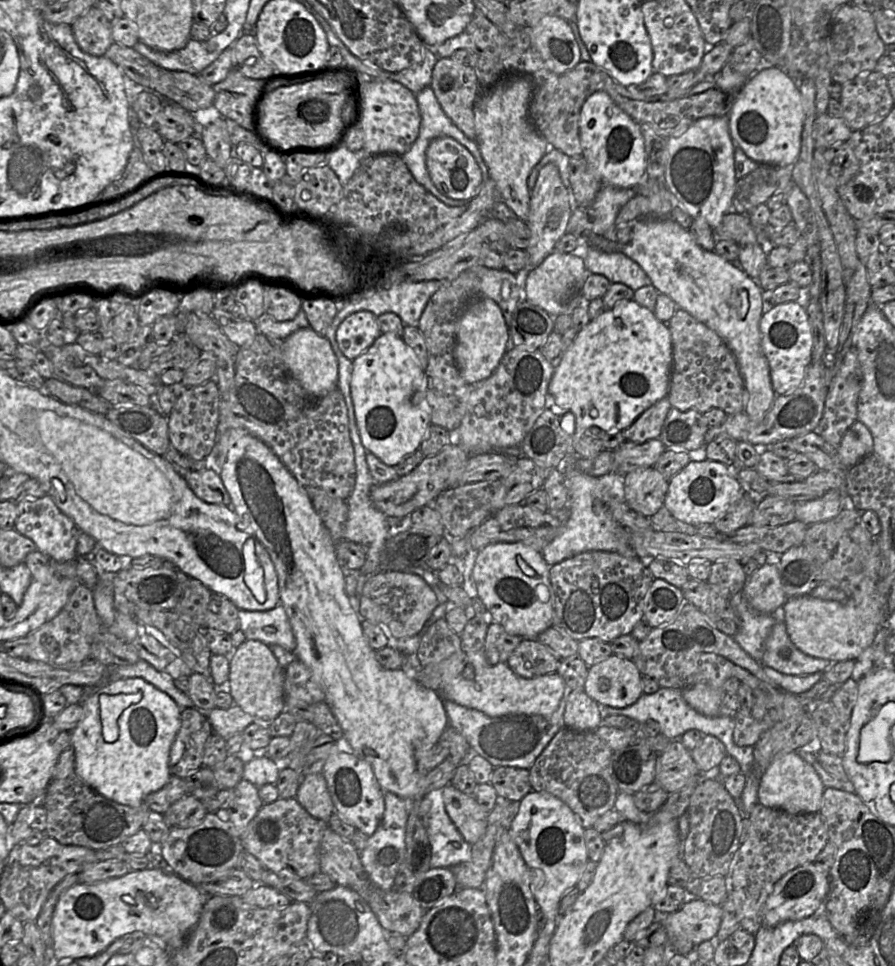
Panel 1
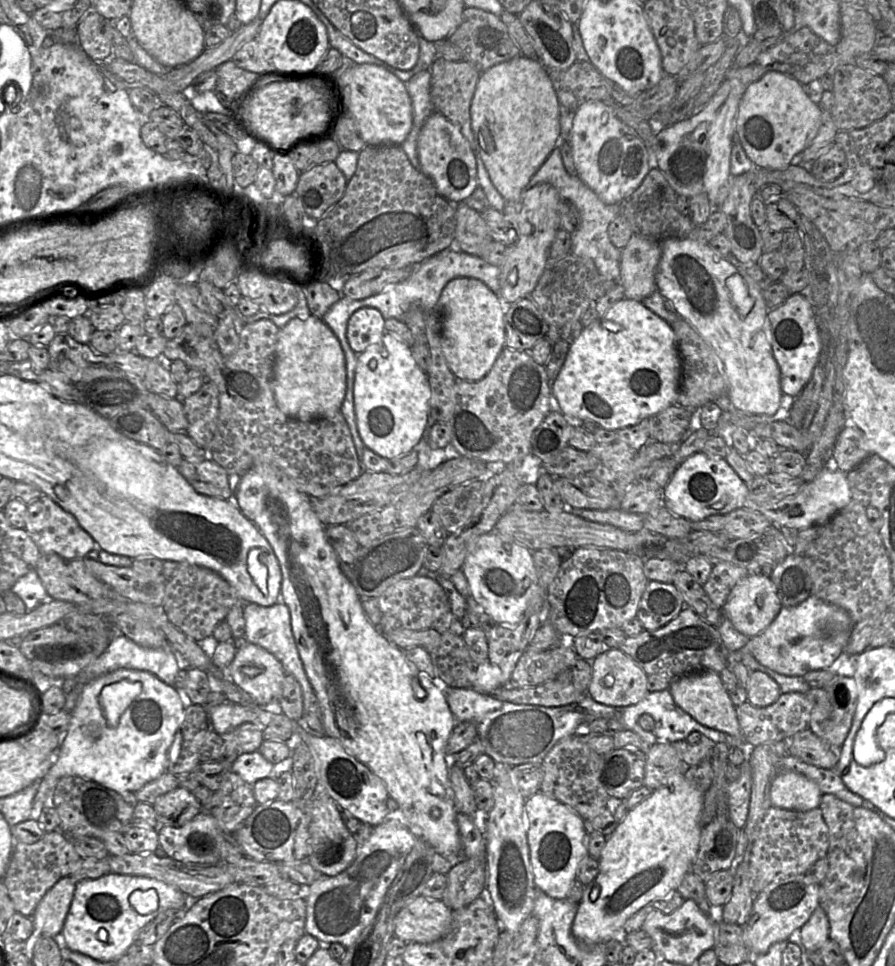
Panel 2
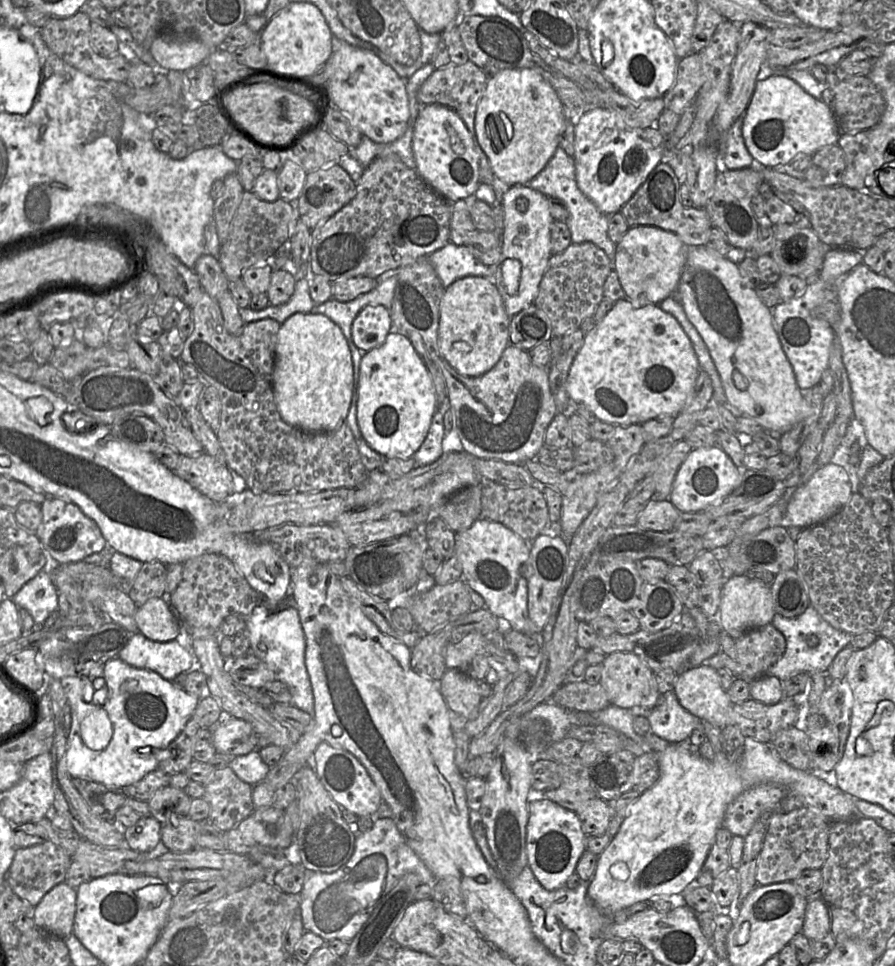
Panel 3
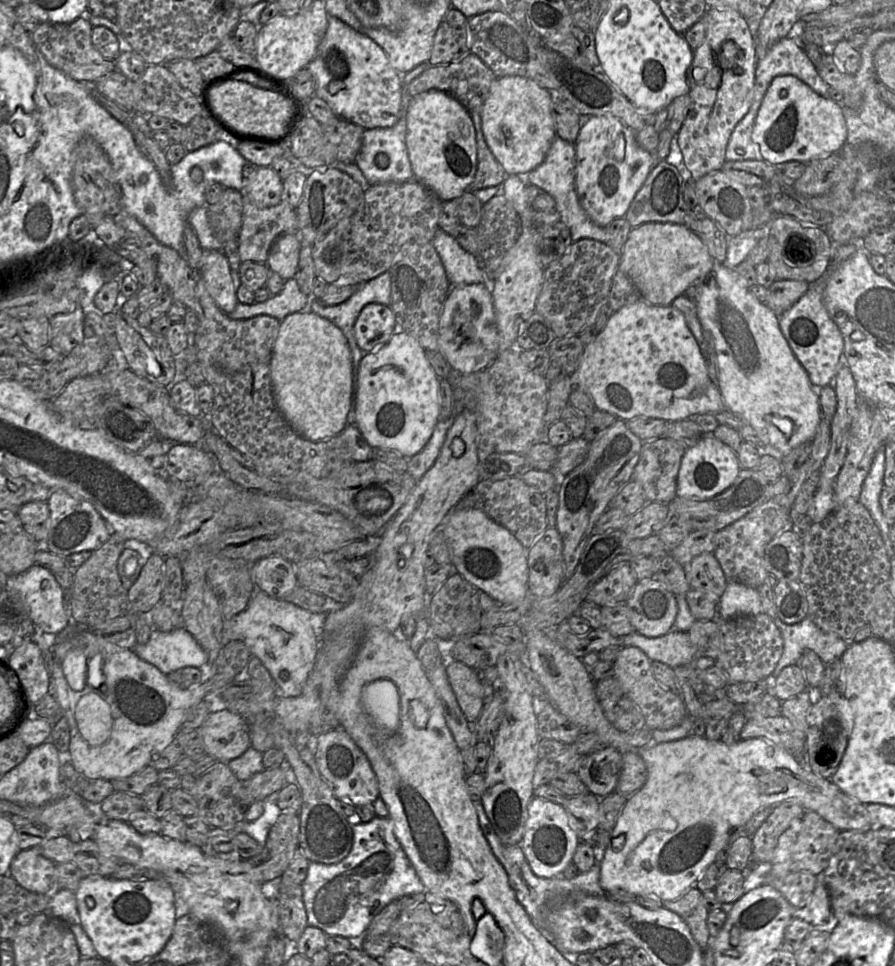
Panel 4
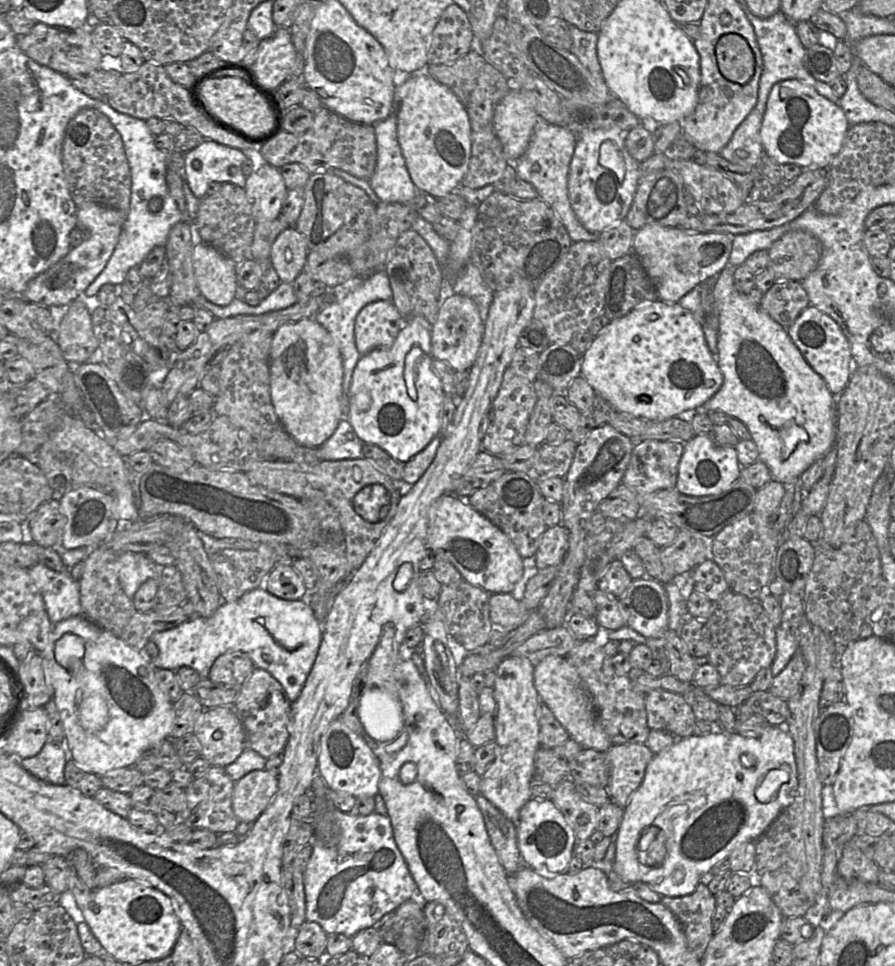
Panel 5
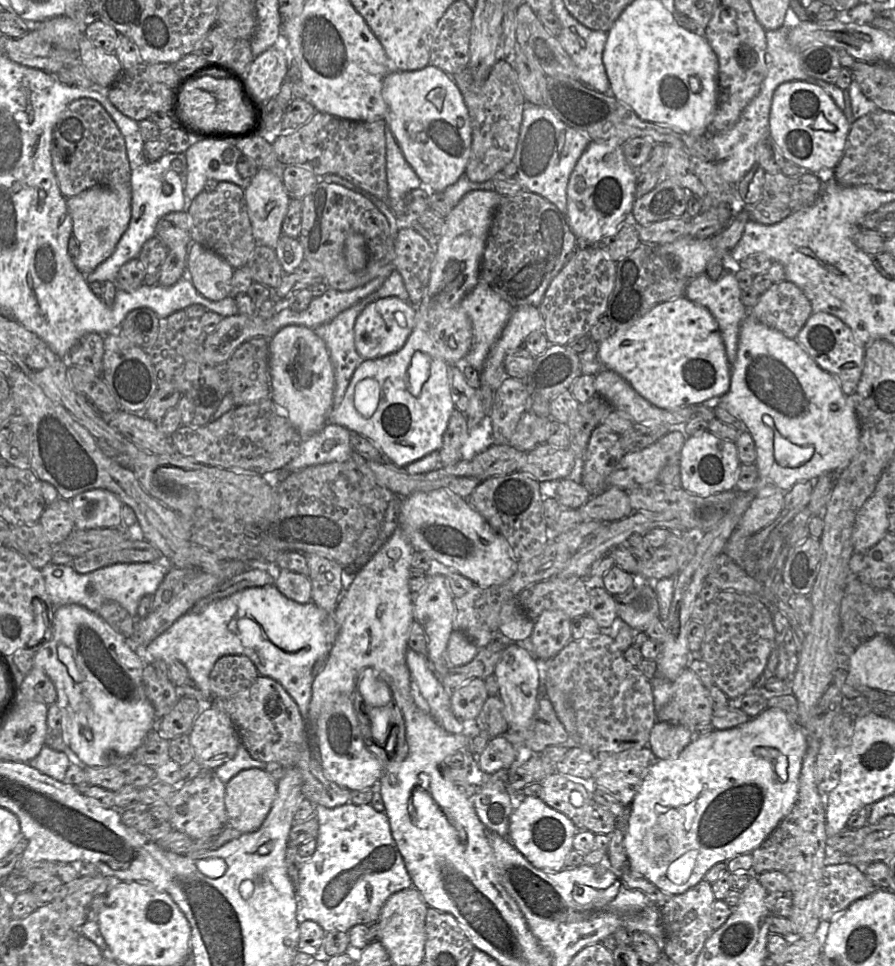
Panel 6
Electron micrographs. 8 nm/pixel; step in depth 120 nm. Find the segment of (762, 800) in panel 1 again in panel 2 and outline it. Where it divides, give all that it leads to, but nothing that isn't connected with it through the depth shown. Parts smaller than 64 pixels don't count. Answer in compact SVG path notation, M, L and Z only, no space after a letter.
M781 771L771 781L770 801L775 808L809 811L819 807L821 797L814 781L793 771Z

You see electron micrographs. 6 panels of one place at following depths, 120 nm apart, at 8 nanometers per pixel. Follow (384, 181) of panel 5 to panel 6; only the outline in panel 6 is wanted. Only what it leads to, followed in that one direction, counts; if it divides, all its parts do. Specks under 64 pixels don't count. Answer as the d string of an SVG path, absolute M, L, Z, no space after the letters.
M385 124L386 141L386 177L388 186L388 205L372 193L353 184L336 174L318 176L319 180L337 183L368 198L386 217L391 234L395 239L398 233L396 215L404 215L407 211L404 197L410 190L421 186L421 180L406 161L394 138L389 124Z

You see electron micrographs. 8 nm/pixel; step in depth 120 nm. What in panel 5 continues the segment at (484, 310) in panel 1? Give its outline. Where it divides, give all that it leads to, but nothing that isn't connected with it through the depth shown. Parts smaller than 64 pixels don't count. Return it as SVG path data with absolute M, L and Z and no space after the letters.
M455 293L446 298L432 326L434 359L448 362L457 372L470 370L482 344L484 327L485 322L480 317L476 303L470 297Z

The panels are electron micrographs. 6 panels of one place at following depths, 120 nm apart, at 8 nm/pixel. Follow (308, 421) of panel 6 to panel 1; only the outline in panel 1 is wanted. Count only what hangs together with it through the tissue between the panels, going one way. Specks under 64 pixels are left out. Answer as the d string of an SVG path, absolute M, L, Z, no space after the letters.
M311 327L300 329L284 340L283 360L291 379L309 398L322 398L338 387L339 365L331 343Z

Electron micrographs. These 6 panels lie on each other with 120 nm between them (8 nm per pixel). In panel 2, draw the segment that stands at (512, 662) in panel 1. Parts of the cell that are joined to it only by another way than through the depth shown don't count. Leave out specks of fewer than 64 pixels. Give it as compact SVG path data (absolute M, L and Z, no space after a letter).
M560 634L559 646L543 651L528 648L519 658L511 676L510 687L525 688L555 679L579 658L573 649L573 636Z

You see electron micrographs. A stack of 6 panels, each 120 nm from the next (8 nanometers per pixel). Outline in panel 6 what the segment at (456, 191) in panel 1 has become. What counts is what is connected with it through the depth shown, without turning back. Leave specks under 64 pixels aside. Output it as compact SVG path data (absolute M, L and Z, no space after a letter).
M431 64L415 71L399 71L391 67L382 87L382 96L387 104L385 123L389 124L406 161L421 182L433 191L443 192L464 174L470 158L472 130L468 108L458 86L443 70Z

